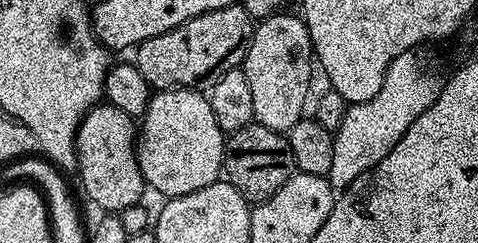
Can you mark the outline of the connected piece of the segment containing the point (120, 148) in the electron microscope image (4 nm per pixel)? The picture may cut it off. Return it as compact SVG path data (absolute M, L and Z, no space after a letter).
M107 100L101 101L84 113L76 130L76 170L84 194L104 212L119 212L141 205L146 191L140 162L136 159L138 126L126 116L122 108L114 108Z

